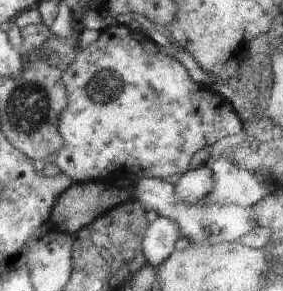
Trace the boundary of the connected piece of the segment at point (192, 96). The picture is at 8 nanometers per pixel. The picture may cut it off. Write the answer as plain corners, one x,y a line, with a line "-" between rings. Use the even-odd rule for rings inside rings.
125,25
106,27
100,36
79,50
76,59
62,75
68,104
60,114
58,129
66,143
57,153
57,167
73,182
120,183
131,178
173,177
175,173
188,171
191,157
197,149
213,145
227,135
235,135
241,129
229,102
218,93
197,85
177,58
161,53
161,47
143,31
131,30

